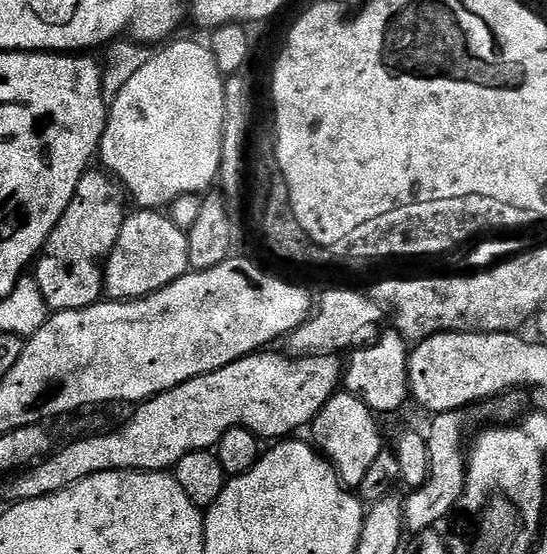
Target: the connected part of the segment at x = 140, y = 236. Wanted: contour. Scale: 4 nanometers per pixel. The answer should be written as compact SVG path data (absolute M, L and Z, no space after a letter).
M139 208L128 213L121 224L121 236L117 236L117 244L113 244L113 252L103 268L106 297L111 300L147 298L188 273L191 261L187 236L188 231L177 228L177 224L159 210Z

